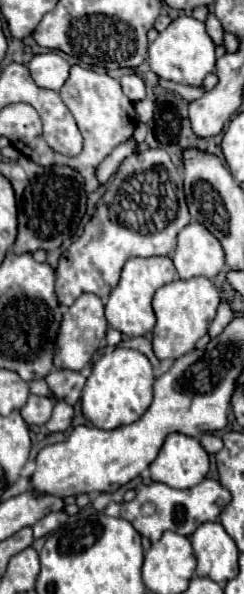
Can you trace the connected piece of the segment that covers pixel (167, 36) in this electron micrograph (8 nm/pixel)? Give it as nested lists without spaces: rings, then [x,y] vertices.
[[[193,16],[175,18],[149,46],[149,66],[157,76],[165,80],[199,86],[209,72],[215,72],[215,42],[209,38],[205,22],[195,20]]]

